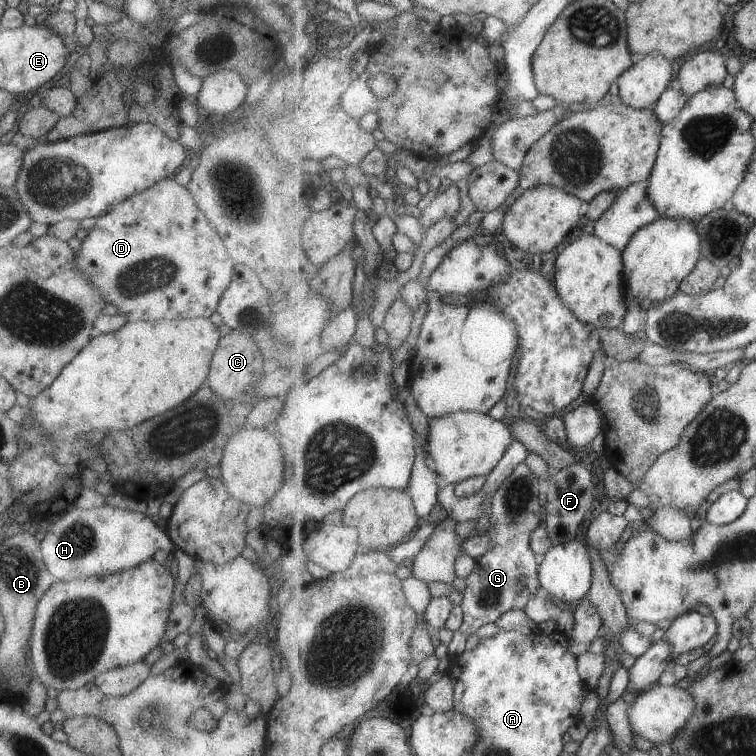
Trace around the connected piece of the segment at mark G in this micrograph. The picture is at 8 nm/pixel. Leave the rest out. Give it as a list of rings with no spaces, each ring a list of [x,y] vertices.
[[[523,463],[494,496],[494,528],[488,532],[494,546],[484,556],[476,559],[476,570],[466,579],[467,586],[463,592],[465,599],[461,604],[465,622],[455,633],[450,645],[450,655],[460,657],[467,650],[468,638],[474,636],[480,628],[490,623],[497,624],[504,614],[524,609],[538,597],[543,558],[532,549],[532,538],[545,517],[546,508],[540,504],[540,478],[527,463]]]

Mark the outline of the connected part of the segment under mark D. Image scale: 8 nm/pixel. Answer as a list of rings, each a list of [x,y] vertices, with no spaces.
[[[174,176],[166,178],[166,180],[160,180],[158,184],[154,184],[154,187],[148,188],[148,190],[144,190],[140,194],[134,194],[132,198],[128,198],[128,200],[121,204],[116,204],[114,208],[110,208],[108,212],[98,217],[94,228],[89,230],[88,236],[82,241],[82,246],[80,246],[80,250],[76,255],[76,268],[98,288],[98,292],[102,294],[102,298],[106,300],[106,303],[116,306],[121,315],[125,315],[128,321],[162,321],[195,317],[209,318],[214,312],[217,313],[218,304],[224,292],[226,292],[226,288],[230,286],[230,280],[234,276],[235,268],[232,262],[232,258],[228,255],[225,241],[214,231],[214,228],[208,223],[206,216],[197,208],[197,204],[194,204],[194,200],[192,200],[192,196],[187,188],[180,186]]]

